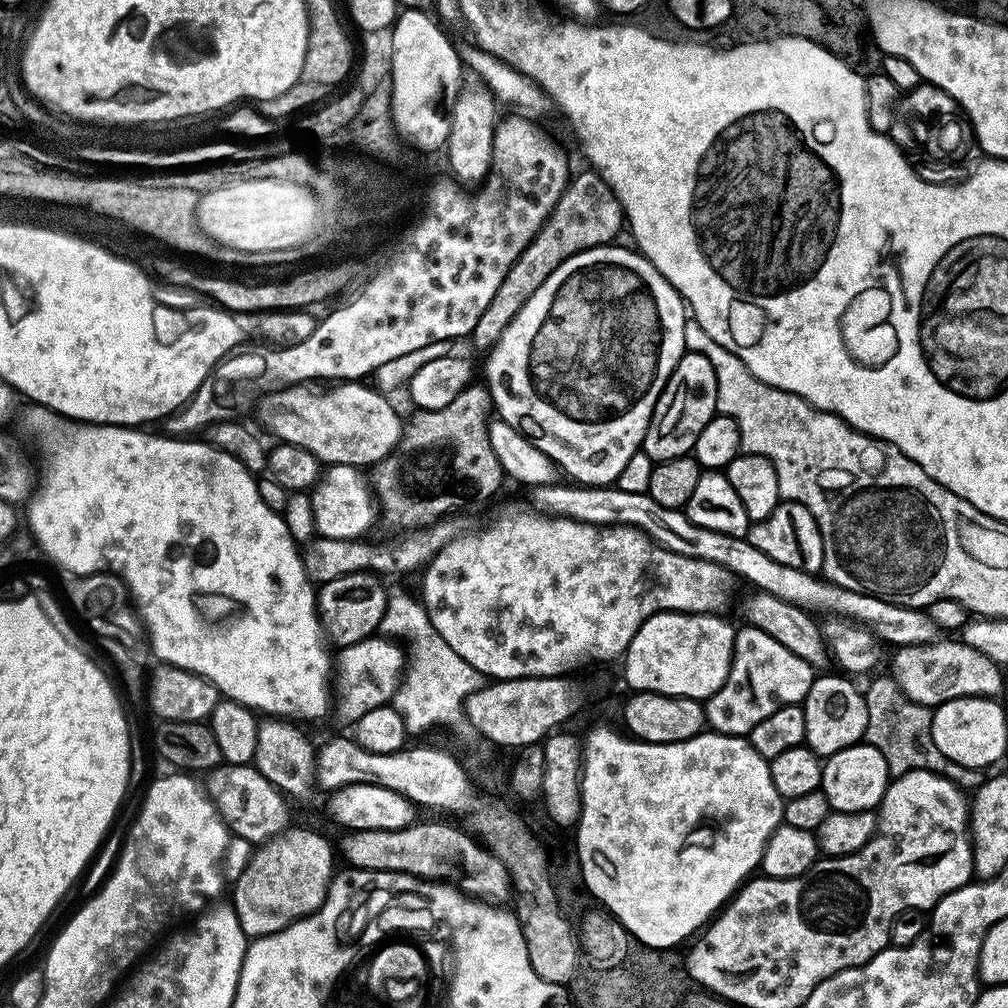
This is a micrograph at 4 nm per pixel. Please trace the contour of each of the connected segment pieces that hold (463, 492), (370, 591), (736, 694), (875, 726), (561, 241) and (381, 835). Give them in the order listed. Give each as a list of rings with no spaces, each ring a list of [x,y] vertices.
[[[471,384],[458,394],[458,398],[454,398],[454,402],[450,402],[450,406],[433,412],[417,411],[417,416],[409,424],[407,421],[403,425],[402,440],[405,445],[408,443],[408,464],[412,468],[396,468],[395,459],[392,458],[380,461],[374,468],[374,492],[378,497],[379,507],[380,504],[384,507],[384,516],[390,523],[406,528],[404,530],[429,528],[437,520],[452,514],[448,512],[458,511],[467,500],[488,500],[499,490],[506,475],[488,437],[488,426],[493,412],[492,395],[487,387]]]
[[[371,571],[346,573],[330,582],[319,585],[318,613],[327,639],[340,648],[348,648],[354,643],[371,637],[379,629],[386,614],[389,590],[380,585],[381,578]]]
[[[751,626],[736,628],[732,669],[722,686],[711,698],[703,701],[707,727],[727,736],[751,737],[754,726],[770,718],[774,710],[791,704],[803,705],[814,679],[814,669],[798,654],[786,650],[778,638],[770,638],[761,628]]]
[[[884,676],[870,681],[868,688],[863,689],[868,715],[864,740],[882,750],[889,777],[895,778],[910,770],[928,770],[930,764],[942,766],[944,769],[948,759],[942,754],[942,750],[938,750],[938,746],[934,746],[931,711],[925,705],[915,704],[897,686],[895,680]]]
[[[587,171],[571,179],[555,210],[548,216],[547,222],[507,272],[494,300],[490,302],[486,313],[482,314],[472,332],[470,342],[475,349],[477,347],[482,352],[491,351],[501,337],[502,330],[562,262],[584,249],[605,247],[613,243],[623,229],[624,212],[617,196],[598,172]]]
[[[417,822],[402,830],[348,830],[343,835],[340,844],[338,840],[338,852],[343,863],[345,860],[348,863],[345,865],[353,869],[362,872],[404,872],[407,876],[419,876],[428,882],[455,884],[468,896],[497,906],[503,905],[508,895],[513,895],[512,881],[500,859],[471,835],[466,836],[450,824]]]

